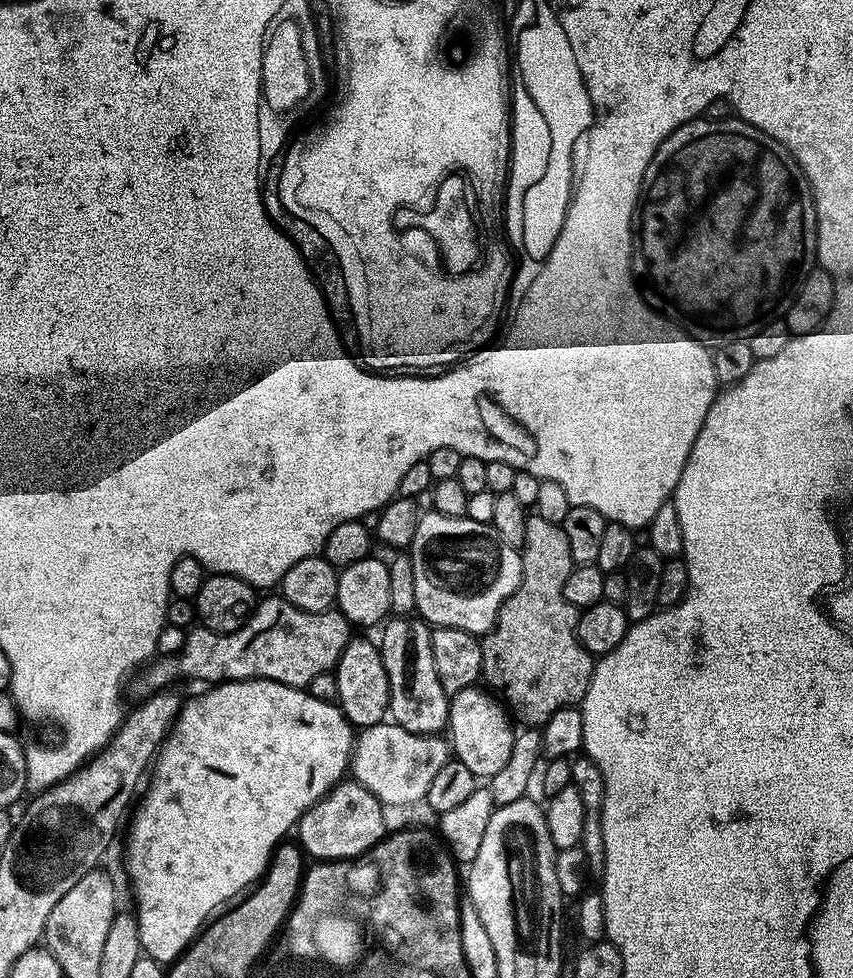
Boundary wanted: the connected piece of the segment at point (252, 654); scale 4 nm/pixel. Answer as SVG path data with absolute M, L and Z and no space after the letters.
M272 594L269 600L261 599L253 610L251 618L242 627L233 632L211 632L209 628L196 626L184 637L184 645L178 656L156 658L147 665L146 670L131 681L130 692L136 698L145 698L167 689L180 675L188 680L205 680L205 685L215 686L230 680L273 680L288 684L291 688L304 688L318 674L332 672L336 667L342 650L346 650L350 639L350 625L338 610L326 612L307 612L298 610L289 600Z

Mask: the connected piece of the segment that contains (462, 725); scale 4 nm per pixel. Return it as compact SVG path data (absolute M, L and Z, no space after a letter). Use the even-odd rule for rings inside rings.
M478 686L463 688L449 699L448 721L450 746L455 759L469 767L477 779L489 780L502 770L510 758L515 729L503 703L489 691ZM451 733L451 734L450 734Z

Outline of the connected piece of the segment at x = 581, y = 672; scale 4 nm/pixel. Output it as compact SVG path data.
M537 514L529 515L528 521L526 522L526 538L524 539L524 547L522 549L522 559L524 561L524 573L520 579L520 584L516 587L516 592L510 594L510 598L506 598L506 602L500 607L500 613L496 615L495 626L492 627L491 632L483 637L480 646L482 662L484 663L482 680L483 683L487 685L487 687L491 689L491 691L495 693L505 705L507 705L510 709L511 715L515 717L517 721L519 721L518 719L521 720L521 725L542 726L558 710L571 708L579 705L581 701L583 701L586 690L590 686L590 678L592 677L592 669L594 667L594 657L591 652L588 652L582 647L579 638L576 636L578 609L576 609L570 602L566 602L566 598L562 594L562 586L566 586L566 578L570 578L570 574L574 567L572 555L570 554L570 542L566 542L566 534L564 533L563 527L554 522L548 522Z

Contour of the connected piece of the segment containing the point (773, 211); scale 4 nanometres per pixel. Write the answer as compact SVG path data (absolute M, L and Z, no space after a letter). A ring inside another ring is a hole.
M705 118L697 119L690 124L683 124L674 130L660 143L650 166L644 175L644 184L640 188L638 201L638 235L634 240L634 251L630 265L641 296L653 312L679 326L687 335L699 340L702 344L719 346L732 340L752 339L765 324L772 324L778 319L787 317L790 306L806 278L817 267L816 255L816 203L812 200L812 188L798 162L786 149L783 143L770 138L762 130L744 120L711 122Z

